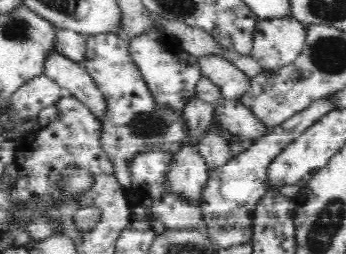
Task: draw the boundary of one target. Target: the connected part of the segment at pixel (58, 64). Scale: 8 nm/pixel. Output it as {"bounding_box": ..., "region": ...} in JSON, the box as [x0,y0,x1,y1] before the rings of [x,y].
{"bounding_box":[43,46,107,121],"region":[[[52,46],[47,51],[43,74],[55,81],[61,88],[68,89],[72,96],[88,106],[90,112],[101,121],[107,105],[84,63],[72,61],[66,56],[59,56],[57,49]]]}

